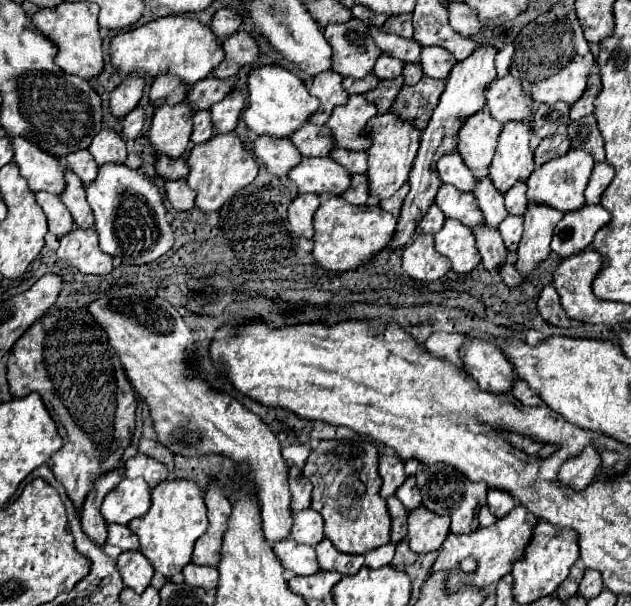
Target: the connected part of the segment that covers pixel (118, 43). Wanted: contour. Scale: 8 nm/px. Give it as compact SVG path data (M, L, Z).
M162 17L162 19L156 19L156 21L150 21L134 31L124 31L124 33L118 33L114 39L112 39L112 45L110 45L110 55L112 55L112 63L114 67L120 71L120 73L132 73L136 71L138 75L144 75L144 77L156 77L160 73L172 73L180 79L184 79L184 83L188 85L194 85L196 81L208 77L224 59L224 49L222 49L222 41L214 35L214 31L200 23L198 19L190 19L190 17Z

